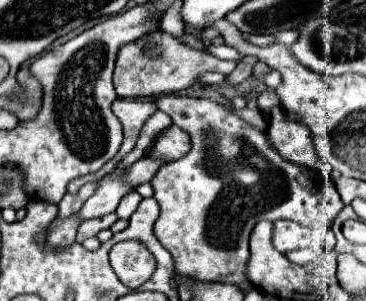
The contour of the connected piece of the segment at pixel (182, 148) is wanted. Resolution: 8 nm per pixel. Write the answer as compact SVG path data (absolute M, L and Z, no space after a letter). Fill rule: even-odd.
M172 124L168 130L164 130L158 136L158 140L154 142L154 146L150 150L150 156L164 158L168 162L168 160L178 160L180 156L186 156L190 152L190 148L192 148L190 136L182 128L176 128Z

